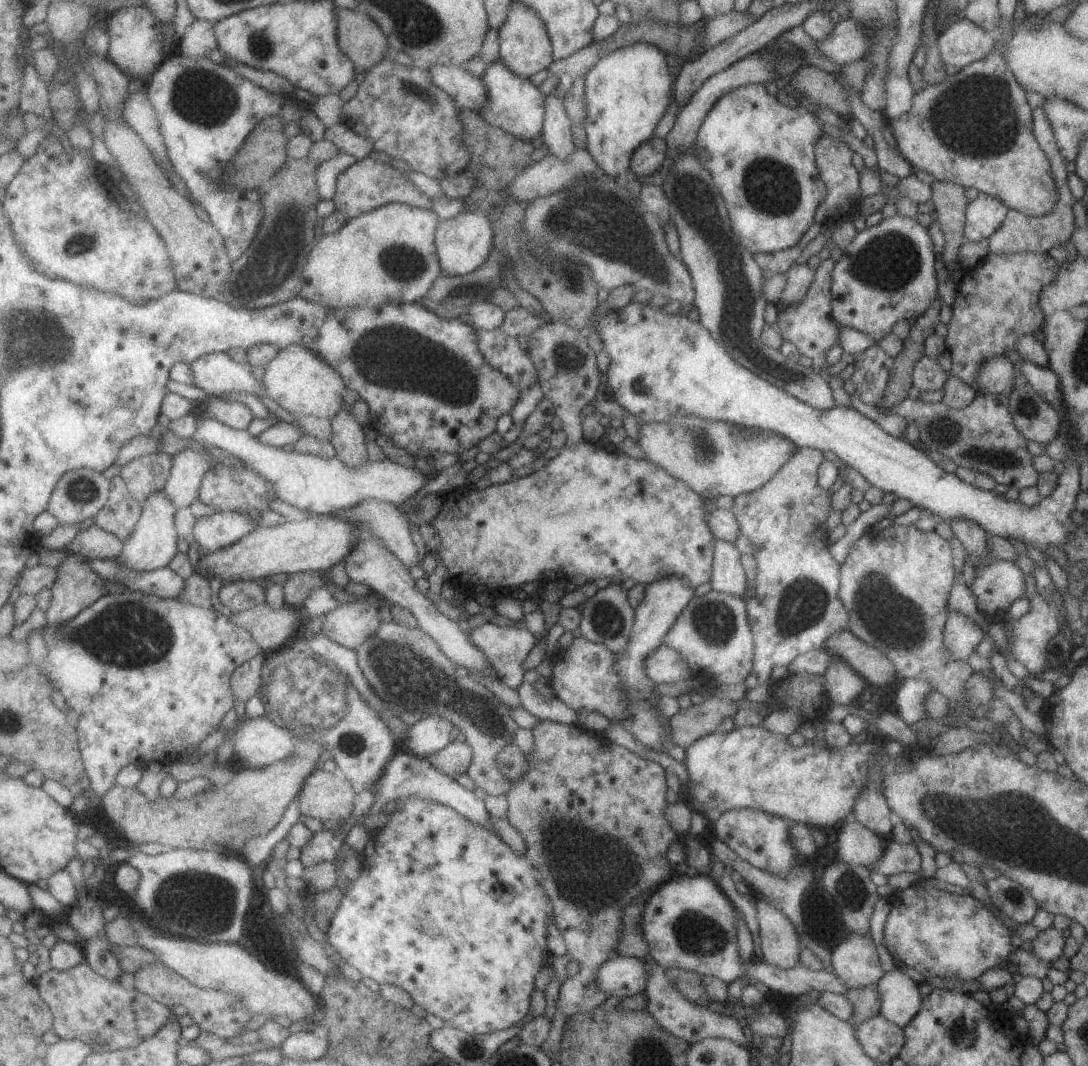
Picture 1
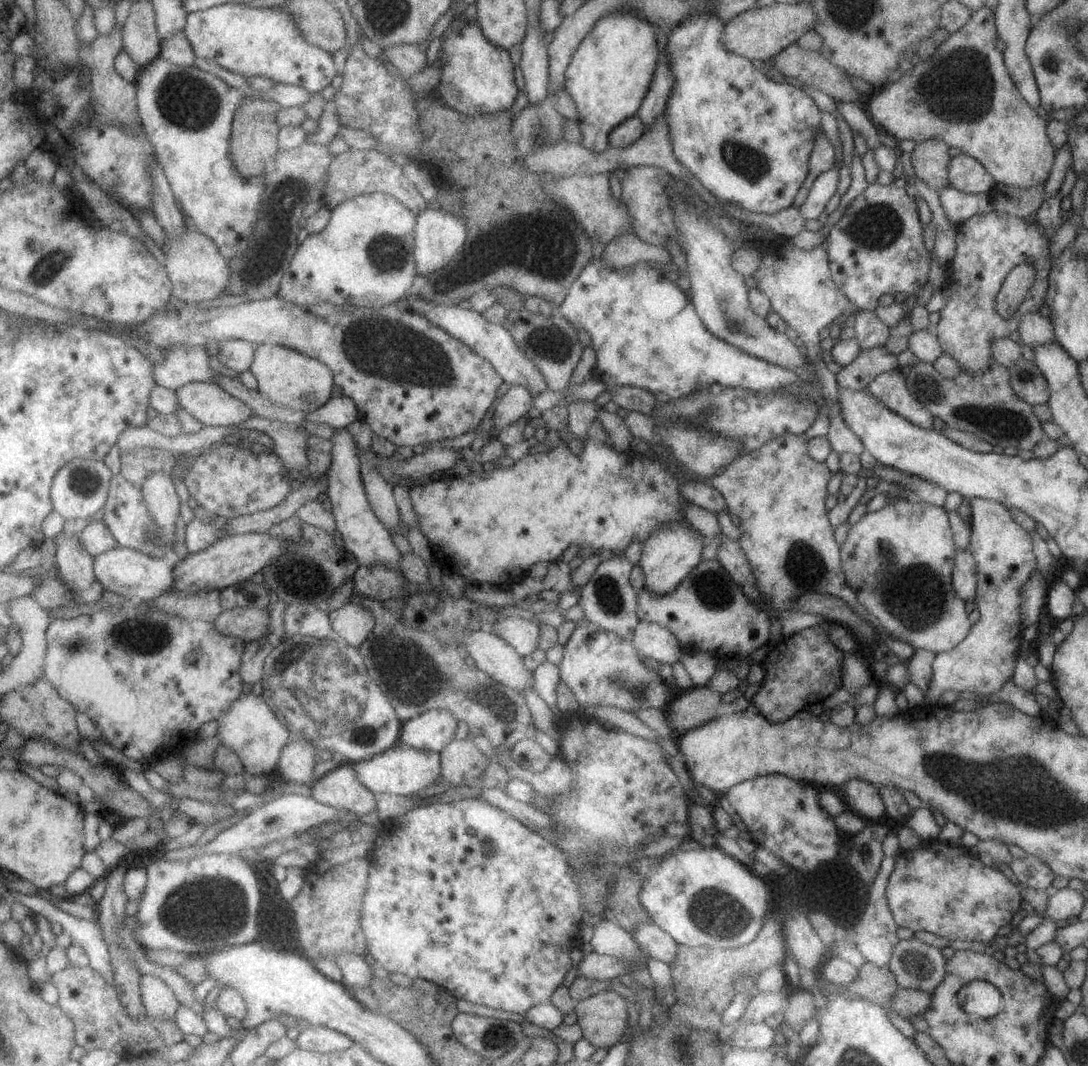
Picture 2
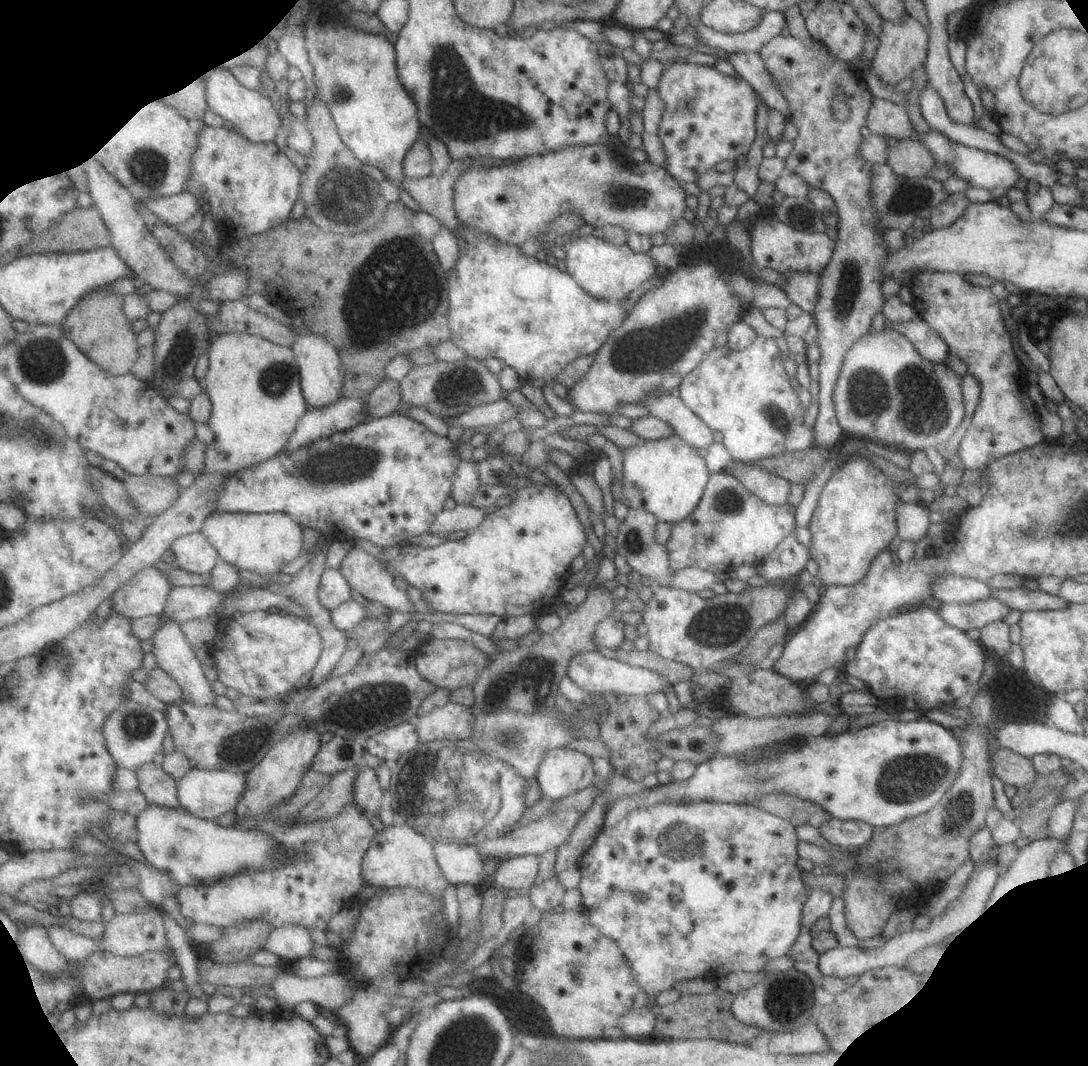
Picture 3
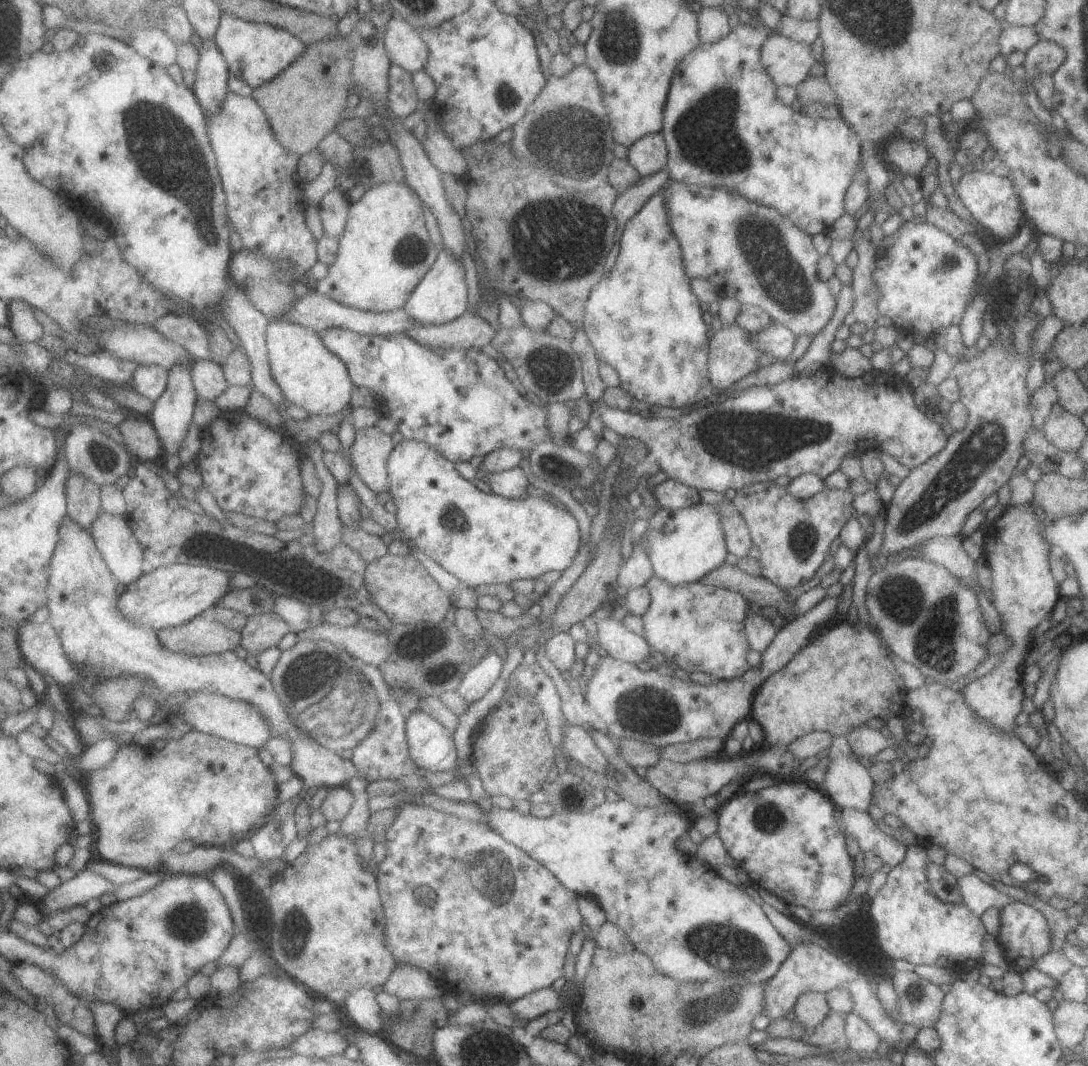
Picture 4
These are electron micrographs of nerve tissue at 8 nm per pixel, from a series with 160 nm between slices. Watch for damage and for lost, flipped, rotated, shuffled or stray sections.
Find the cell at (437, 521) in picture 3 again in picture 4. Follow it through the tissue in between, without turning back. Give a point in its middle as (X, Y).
(513, 484)

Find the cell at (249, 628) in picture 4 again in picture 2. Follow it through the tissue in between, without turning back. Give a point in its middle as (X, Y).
(254, 657)

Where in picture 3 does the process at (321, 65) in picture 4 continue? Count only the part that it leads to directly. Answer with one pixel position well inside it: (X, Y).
(98, 324)

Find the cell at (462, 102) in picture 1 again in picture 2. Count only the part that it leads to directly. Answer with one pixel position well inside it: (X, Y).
(411, 59)

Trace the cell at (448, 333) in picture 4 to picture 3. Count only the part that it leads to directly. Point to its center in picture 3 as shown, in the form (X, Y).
(385, 399)

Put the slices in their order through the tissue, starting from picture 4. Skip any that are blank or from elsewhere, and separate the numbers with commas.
4, 3, 2, 1

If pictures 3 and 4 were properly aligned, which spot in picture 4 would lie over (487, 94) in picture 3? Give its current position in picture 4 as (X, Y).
(741, 137)

